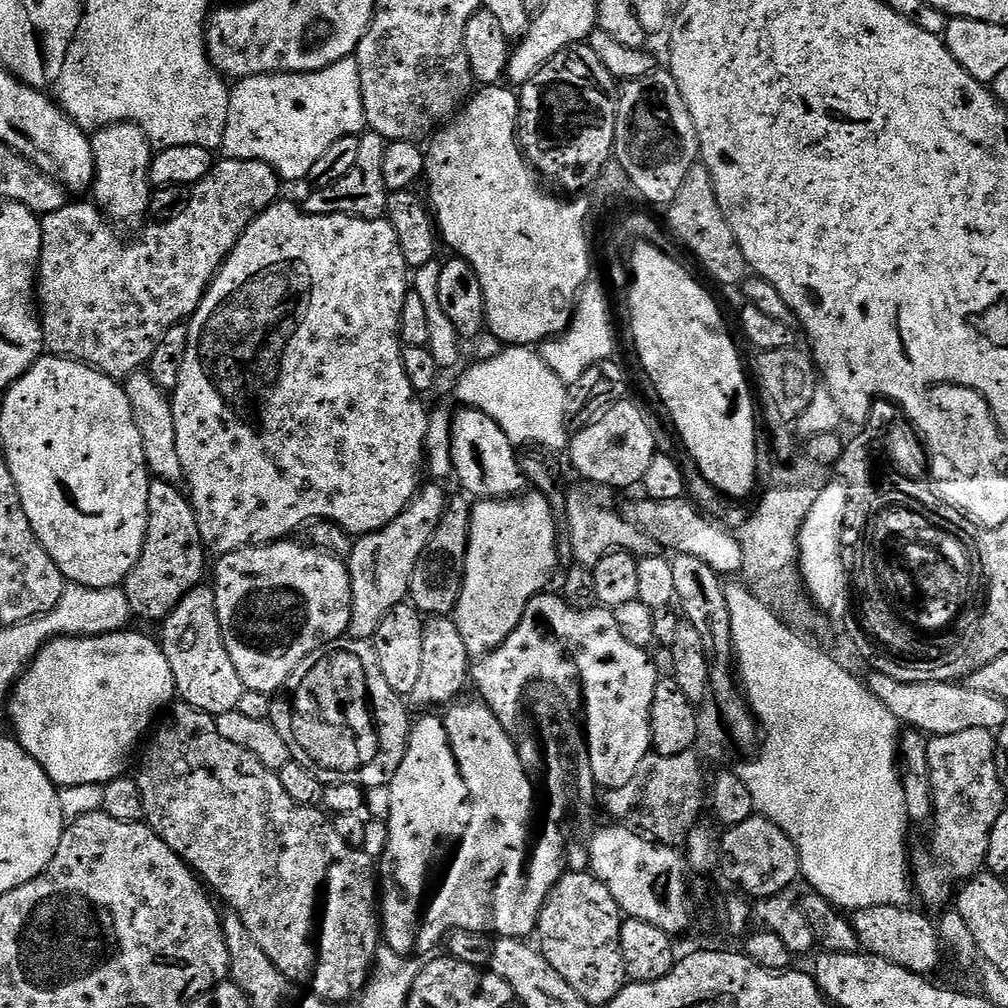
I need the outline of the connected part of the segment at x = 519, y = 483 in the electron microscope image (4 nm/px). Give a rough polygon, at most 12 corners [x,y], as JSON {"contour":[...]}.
{"contour":[[461,407],[452,471],[476,500],[521,495],[517,445]]}

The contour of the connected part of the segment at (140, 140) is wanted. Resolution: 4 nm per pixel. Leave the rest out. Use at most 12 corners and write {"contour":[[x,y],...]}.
{"contour":[[136,124],[91,137],[90,189],[109,221],[152,207],[154,149]]}

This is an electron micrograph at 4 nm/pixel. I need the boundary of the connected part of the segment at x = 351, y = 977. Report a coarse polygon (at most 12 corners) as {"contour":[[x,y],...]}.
{"contour":[[173,703],[144,820],[311,995],[359,997],[377,861]]}

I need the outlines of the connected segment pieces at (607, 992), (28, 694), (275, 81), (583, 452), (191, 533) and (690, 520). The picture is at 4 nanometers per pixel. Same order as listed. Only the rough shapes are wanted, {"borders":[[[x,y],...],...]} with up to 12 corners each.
{"borders":[[[591,871],[544,903],[539,952],[589,1006],[626,983],[624,920]],[[132,631],[57,636],[10,693],[60,788],[125,775],[177,695]],[[355,59],[228,93],[222,152],[307,181],[365,128]],[[641,405],[605,408],[568,440],[582,479],[637,487],[658,454]],[[148,485],[146,542],[122,585],[133,617],[163,622],[201,587],[191,499]],[[687,499],[630,511],[661,549],[739,573],[742,546]]]}

